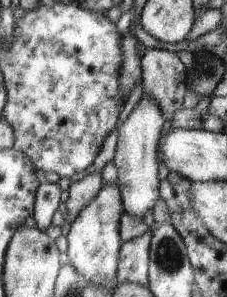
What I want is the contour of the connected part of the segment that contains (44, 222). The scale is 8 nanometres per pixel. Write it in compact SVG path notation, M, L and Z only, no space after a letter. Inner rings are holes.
M41 183L36 193L34 220L41 230L47 230L59 221L61 203L65 202L67 193L58 183Z

